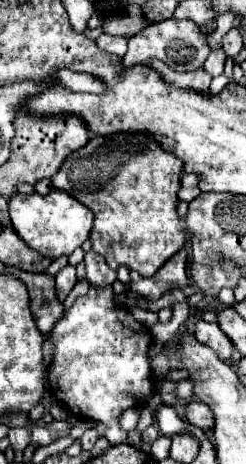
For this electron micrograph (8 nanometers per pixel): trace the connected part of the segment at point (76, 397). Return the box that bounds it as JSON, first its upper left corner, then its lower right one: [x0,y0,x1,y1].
[49,287,153,445]

